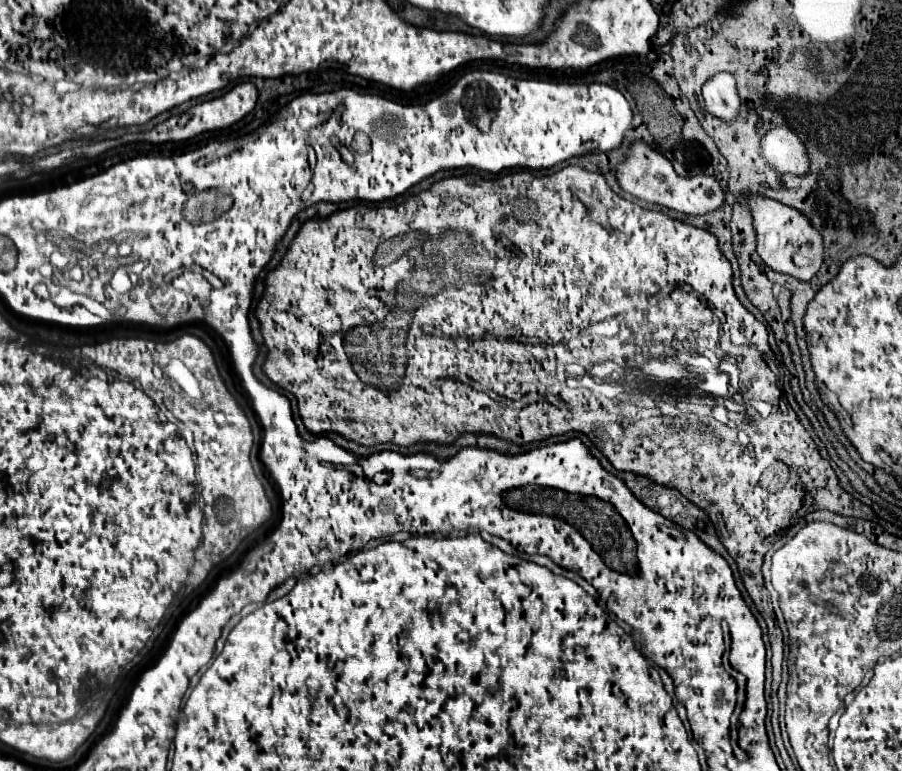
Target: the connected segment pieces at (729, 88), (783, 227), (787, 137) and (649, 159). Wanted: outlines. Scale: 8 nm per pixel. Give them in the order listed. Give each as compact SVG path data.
M727 71L713 75L703 85L703 99L705 99L705 109L711 115L721 117L725 123L733 123L735 117L739 115L741 97L737 91L737 81Z
M759 195L749 197L749 207L753 211L757 253L761 255L761 259L777 273L791 275L799 281L811 281L811 277L819 271L825 253L823 237L819 237L819 231L815 231L815 227L811 227L811 221L793 207Z
M779 125L767 131L761 137L759 155L779 175L809 175L811 159L807 157L807 147L791 125Z
M635 143L629 149L629 157L617 167L617 181L623 187L623 191L631 193L633 197L663 205L667 209L673 209L673 211L679 211L685 215L711 213L717 207L721 207L725 201L725 193L719 187L719 183L715 181L715 177L697 175L691 179L683 179L675 173L671 163L661 153L657 153L655 149L651 149L645 143Z

